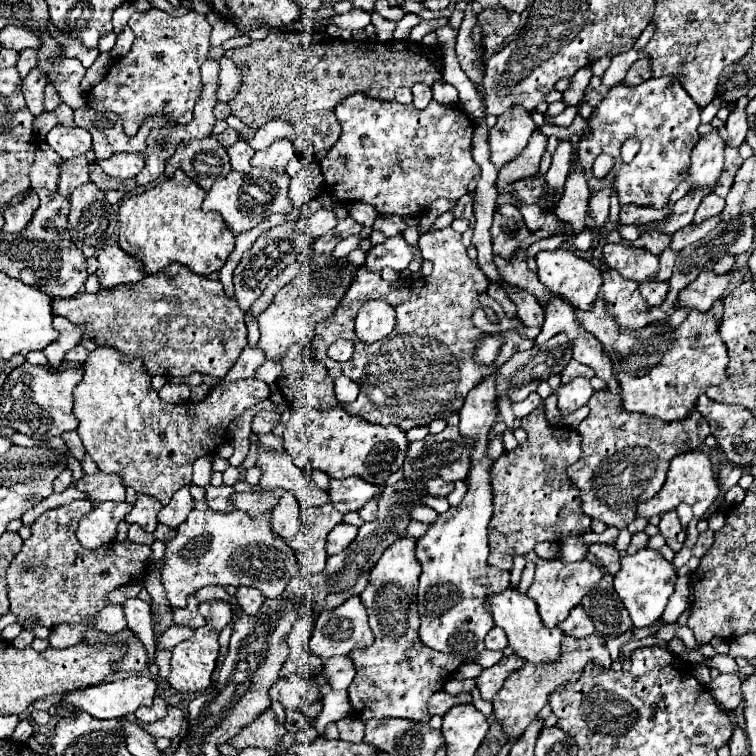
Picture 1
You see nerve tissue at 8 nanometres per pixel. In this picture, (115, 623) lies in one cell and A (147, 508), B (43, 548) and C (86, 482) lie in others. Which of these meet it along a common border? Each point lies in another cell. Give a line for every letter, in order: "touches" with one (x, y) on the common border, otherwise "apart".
A: apart
B: touches (103, 630)
C: apart

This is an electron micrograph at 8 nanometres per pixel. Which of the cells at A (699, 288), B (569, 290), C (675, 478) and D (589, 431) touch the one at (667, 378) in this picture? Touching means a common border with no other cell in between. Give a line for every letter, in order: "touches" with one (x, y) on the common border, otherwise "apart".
A: touches (709, 308)
B: touches (588, 309)
C: apart
D: touches (650, 415)

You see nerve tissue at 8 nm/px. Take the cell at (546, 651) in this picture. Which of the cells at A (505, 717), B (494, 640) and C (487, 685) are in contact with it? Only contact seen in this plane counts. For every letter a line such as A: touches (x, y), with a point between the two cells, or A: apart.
A: touches (549, 662)
B: touches (504, 632)
C: touches (520, 656)

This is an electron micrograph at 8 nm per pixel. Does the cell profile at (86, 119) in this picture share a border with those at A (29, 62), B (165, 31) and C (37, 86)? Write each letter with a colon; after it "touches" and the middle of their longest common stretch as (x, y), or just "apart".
A: apart
B: touches (121, 122)
C: apart

